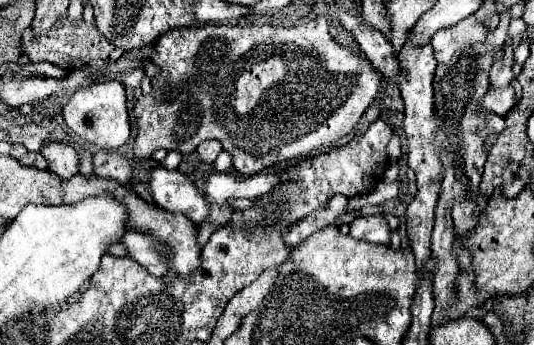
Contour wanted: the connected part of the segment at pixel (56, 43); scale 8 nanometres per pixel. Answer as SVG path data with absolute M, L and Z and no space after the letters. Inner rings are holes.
M63 16L59 22L53 24L53 28L49 32L43 32L39 36L35 34L25 34L19 38L19 46L21 52L27 56L29 64L37 64L37 62L51 62L67 72L79 70L83 66L87 66L91 60L97 58L109 58L109 54L113 52L113 44L97 30L95 24L87 24L83 20L73 22L69 16Z

